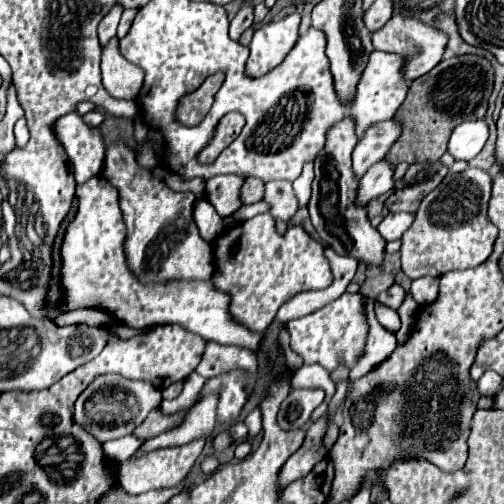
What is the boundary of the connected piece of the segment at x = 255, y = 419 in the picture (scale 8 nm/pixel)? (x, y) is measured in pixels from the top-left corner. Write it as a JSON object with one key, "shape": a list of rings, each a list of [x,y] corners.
{"shape":[[[258,407],[248,414],[244,423],[248,426],[248,436],[250,438],[253,438],[260,433],[262,430],[262,415]]]}

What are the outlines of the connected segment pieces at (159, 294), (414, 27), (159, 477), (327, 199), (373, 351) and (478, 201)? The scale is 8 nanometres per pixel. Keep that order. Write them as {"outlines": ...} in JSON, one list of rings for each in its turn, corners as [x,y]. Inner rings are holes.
{"outlines":[[[[96,175],[90,181],[76,185],[76,201],[78,201],[76,215],[68,223],[68,227],[64,231],[62,247],[60,247],[62,301],[58,305],[58,311],[96,307],[96,309],[104,309],[116,321],[120,321],[132,329],[134,327],[144,329],[148,325],[162,325],[162,323],[178,323],[182,327],[186,327],[188,331],[200,335],[206,341],[216,341],[216,343],[224,343],[224,345],[238,345],[238,347],[246,347],[250,351],[256,351],[258,357],[262,355],[260,343],[262,343],[264,333],[254,333],[248,327],[244,327],[242,323],[238,323],[228,311],[230,295],[212,287],[214,283],[210,279],[208,281],[166,281],[166,283],[148,283],[148,285],[138,281],[138,277],[126,265],[126,253],[124,253],[126,225],[122,219],[122,211],[118,207],[118,191],[108,179],[104,179],[102,175]]],[[[394,15],[386,27],[382,27],[380,31],[374,31],[372,33],[372,43],[378,51],[388,51],[388,53],[400,53],[400,55],[406,55],[408,57],[408,63],[406,63],[406,79],[414,81],[422,75],[426,75],[428,71],[432,71],[442,55],[444,55],[444,49],[446,49],[446,43],[448,43],[448,33],[428,25],[428,23],[422,23],[420,19],[416,17],[404,17],[404,15]],[[416,49],[422,49],[420,55],[414,55]]],[[[204,439],[190,441],[180,447],[166,447],[166,449],[156,449],[150,453],[142,453],[138,457],[130,457],[122,461],[120,471],[118,471],[118,483],[128,495],[140,495],[152,489],[162,489],[162,487],[174,487],[178,485],[194,467],[196,459],[202,455],[204,449]]],[[[344,117],[342,121],[334,123],[328,129],[326,145],[316,155],[316,163],[314,163],[316,177],[312,181],[312,197],[308,203],[308,211],[310,211],[312,225],[318,231],[324,245],[332,247],[340,255],[350,255],[364,263],[380,263],[386,241],[370,225],[366,207],[356,203],[360,179],[356,179],[350,163],[350,153],[358,139],[354,129],[356,129],[356,121],[352,117]],[[348,183],[350,183],[350,191],[348,191]]],[[[374,314],[368,317],[368,327],[370,327],[370,335],[366,337],[366,347],[364,354],[359,362],[350,370],[349,379],[351,381],[358,380],[374,367],[378,367],[382,361],[388,359],[388,355],[394,353],[396,349],[396,335],[386,333]]],[[[482,169],[448,173],[444,181],[422,199],[412,227],[402,237],[402,271],[410,279],[424,275],[440,277],[452,269],[470,269],[484,263],[498,237],[498,229],[488,219],[490,191],[492,177]]]]}

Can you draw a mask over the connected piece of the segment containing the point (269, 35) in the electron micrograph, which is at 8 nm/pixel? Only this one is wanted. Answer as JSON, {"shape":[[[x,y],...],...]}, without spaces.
{"shape":[[[292,13],[280,21],[270,21],[256,29],[250,43],[246,73],[250,77],[260,77],[280,65],[298,41],[298,27],[300,15]]]}

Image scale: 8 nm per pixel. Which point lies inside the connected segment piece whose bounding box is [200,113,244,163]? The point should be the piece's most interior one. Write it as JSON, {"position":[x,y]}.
{"position":[229,127]}

